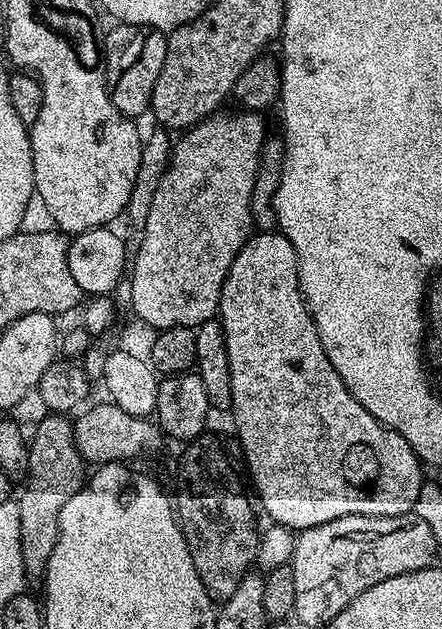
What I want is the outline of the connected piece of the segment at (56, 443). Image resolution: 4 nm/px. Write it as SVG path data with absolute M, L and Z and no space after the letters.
M48 414L45 420L36 428L36 433L30 436L28 446L28 475L26 483L23 485L24 493L18 496L20 506L20 525L22 526L22 562L24 571L29 577L43 577L44 571L48 569L50 554L54 554L54 546L58 542L60 533L60 515L62 506L78 494L78 490L86 483L86 461L81 458L76 449L76 443L72 437L73 421L64 414Z

